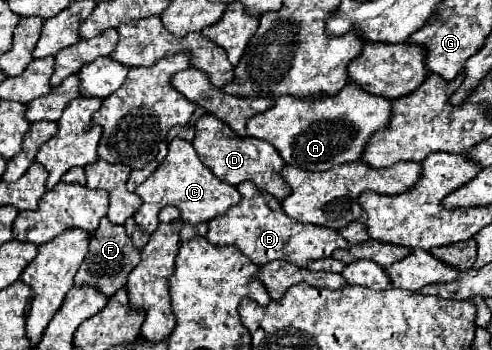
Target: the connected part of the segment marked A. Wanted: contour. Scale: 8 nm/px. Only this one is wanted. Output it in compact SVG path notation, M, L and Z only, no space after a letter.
M347 84L339 94L317 100L299 100L293 96L277 98L269 110L247 120L247 136L273 144L289 166L323 172L339 164L361 160L367 140L373 132L385 128L389 118L391 100Z

